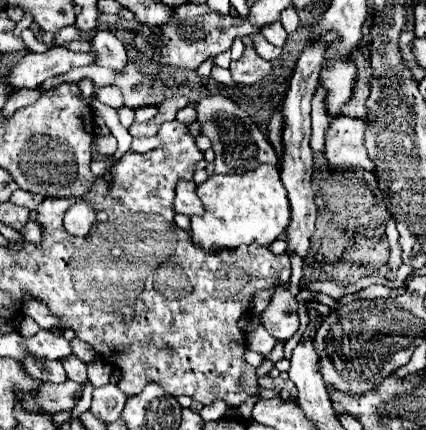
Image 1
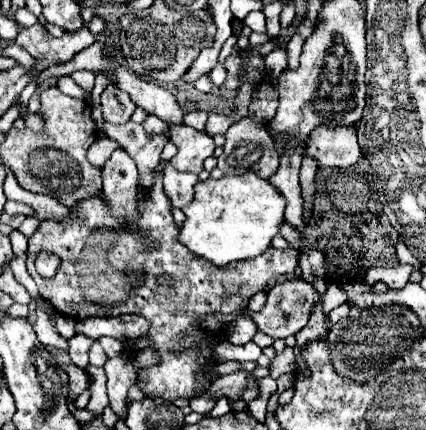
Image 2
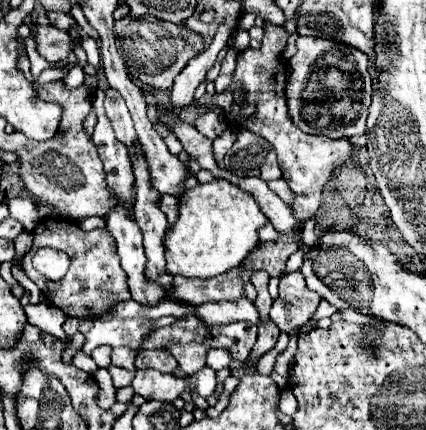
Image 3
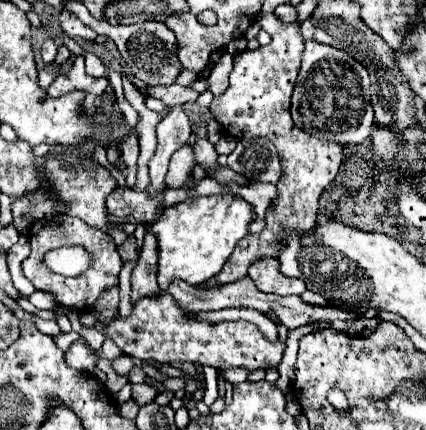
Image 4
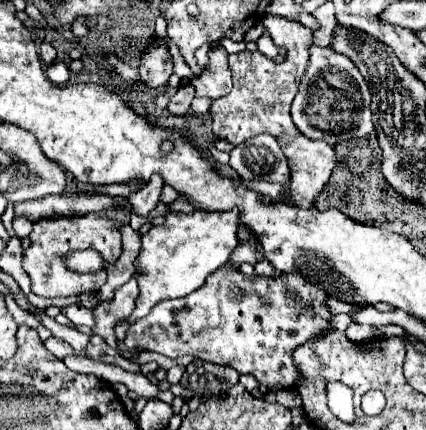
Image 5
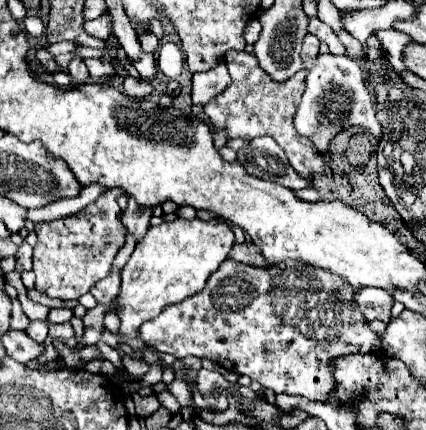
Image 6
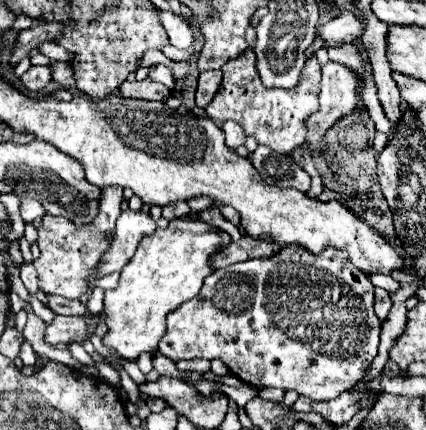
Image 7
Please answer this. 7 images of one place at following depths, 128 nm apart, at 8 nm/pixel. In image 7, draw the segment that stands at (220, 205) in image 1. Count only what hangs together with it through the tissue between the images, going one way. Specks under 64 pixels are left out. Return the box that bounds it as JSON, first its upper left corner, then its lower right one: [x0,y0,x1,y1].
[102,220,230,362]

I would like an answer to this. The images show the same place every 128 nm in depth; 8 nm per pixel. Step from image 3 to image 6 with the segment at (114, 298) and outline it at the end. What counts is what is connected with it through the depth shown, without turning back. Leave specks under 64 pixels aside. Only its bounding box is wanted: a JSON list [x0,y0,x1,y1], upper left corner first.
[34,188,124,300]

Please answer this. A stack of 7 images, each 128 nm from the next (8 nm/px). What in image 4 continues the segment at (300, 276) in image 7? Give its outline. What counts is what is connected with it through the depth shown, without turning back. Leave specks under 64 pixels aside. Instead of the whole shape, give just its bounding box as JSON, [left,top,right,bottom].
[106,294,286,370]

